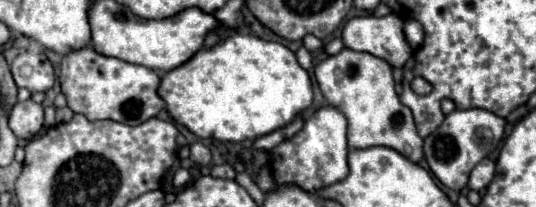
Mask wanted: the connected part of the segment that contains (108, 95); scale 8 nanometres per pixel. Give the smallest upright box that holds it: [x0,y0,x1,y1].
[58,46,164,126]

